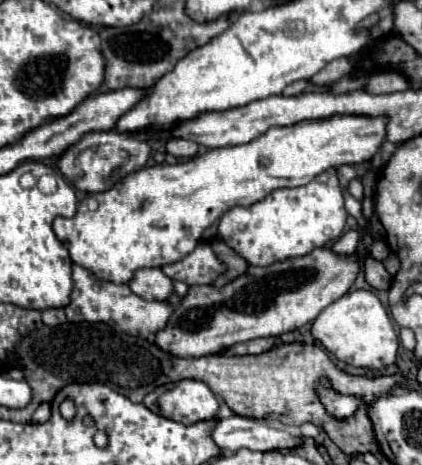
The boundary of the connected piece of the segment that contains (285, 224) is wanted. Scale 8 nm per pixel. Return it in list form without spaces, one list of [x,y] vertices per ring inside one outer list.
[[[327,169],[303,187],[277,189],[255,205],[229,209],[219,221],[219,233],[249,265],[273,265],[275,261],[303,257],[311,253],[311,249],[337,241],[345,229],[347,217],[337,171]]]

